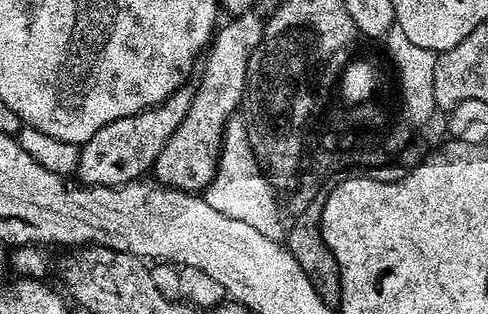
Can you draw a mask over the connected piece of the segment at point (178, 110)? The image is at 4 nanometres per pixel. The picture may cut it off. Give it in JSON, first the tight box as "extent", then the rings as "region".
{"extent":[76,85,195,187],"region":[[[187,85],[172,94],[157,107],[136,113],[132,117],[120,117],[112,125],[104,125],[86,143],[81,144],[76,179],[88,187],[122,187],[125,183],[137,183],[142,175],[153,168],[156,157],[168,145],[172,133],[184,121],[194,100],[195,88]]]}

